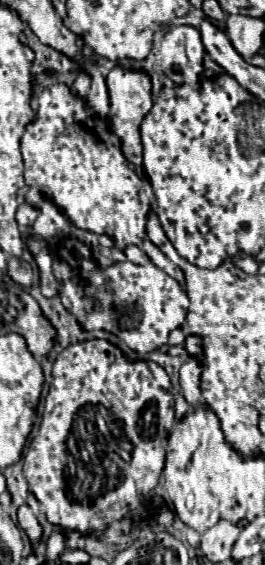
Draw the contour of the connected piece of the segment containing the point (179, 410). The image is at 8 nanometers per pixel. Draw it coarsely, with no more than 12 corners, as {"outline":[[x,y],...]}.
{"outline":[[171,387],[174,395],[174,409],[177,419],[189,409],[181,388]]}

